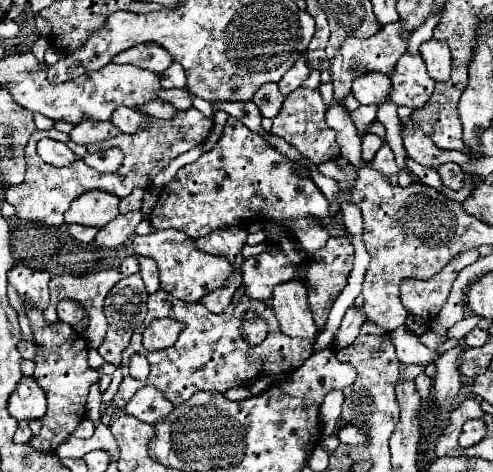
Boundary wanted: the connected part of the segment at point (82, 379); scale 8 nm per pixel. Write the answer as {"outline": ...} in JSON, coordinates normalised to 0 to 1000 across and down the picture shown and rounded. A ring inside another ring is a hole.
{"outline":[[[51,650],[51,663],[67,693],[67,727],[75,735],[67,769],[67,803],[79,811],[79,820],[95,837],[95,875],[83,888],[87,905],[75,926],[63,930],[63,947],[75,956],[108,956],[120,939],[144,926],[152,905],[172,883],[172,854],[181,837],[181,820],[201,807],[201,786],[185,782],[176,773],[176,722],[164,706],[152,706],[152,697],[136,684],[95,684],[83,659],[71,659],[71,650]]]}

